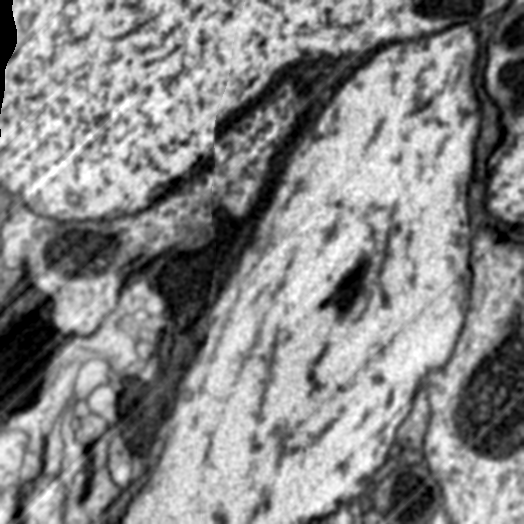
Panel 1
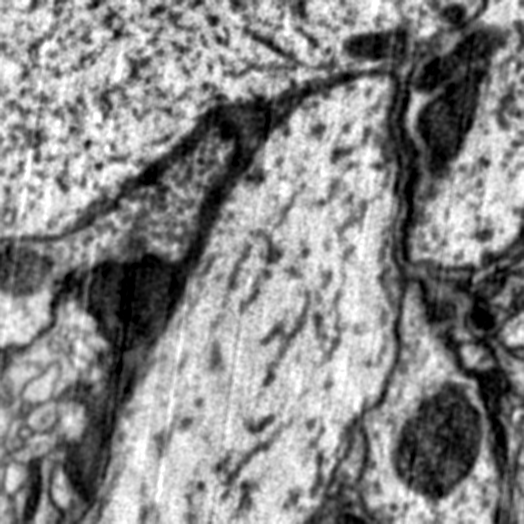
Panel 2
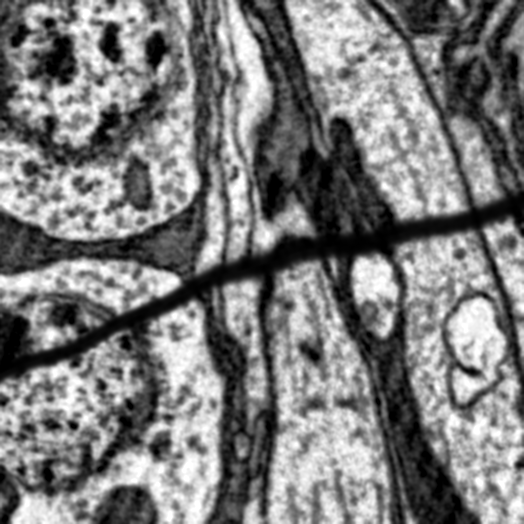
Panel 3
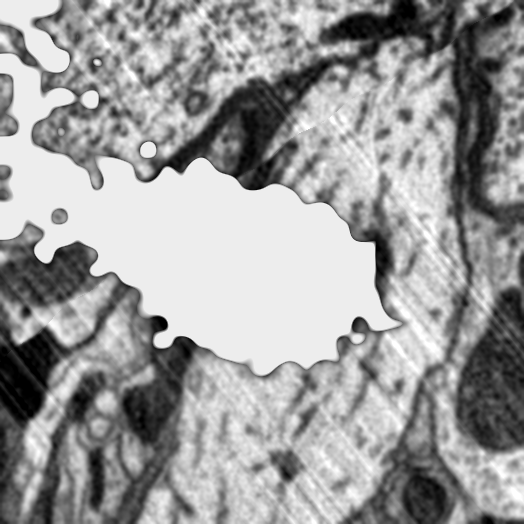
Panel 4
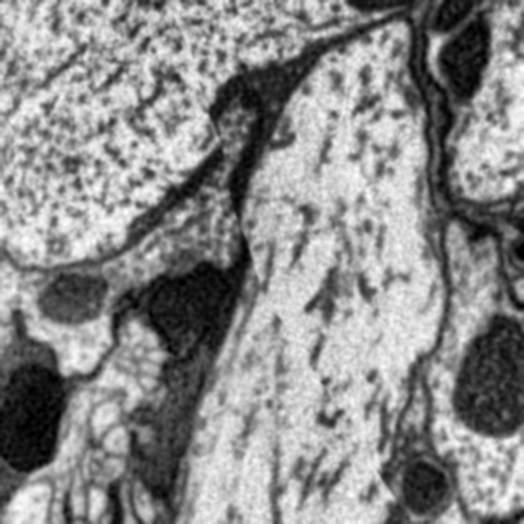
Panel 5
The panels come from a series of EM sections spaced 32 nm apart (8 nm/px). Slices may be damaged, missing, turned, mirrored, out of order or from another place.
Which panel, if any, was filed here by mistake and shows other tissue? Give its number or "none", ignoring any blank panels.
3

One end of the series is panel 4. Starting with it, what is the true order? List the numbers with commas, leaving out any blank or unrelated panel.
4, 1, 5, 2

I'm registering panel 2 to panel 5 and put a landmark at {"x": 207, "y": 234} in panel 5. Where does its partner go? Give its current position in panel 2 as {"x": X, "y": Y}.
{"x": 159, "y": 226}

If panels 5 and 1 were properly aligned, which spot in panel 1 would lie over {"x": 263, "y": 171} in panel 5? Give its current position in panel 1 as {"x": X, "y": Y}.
{"x": 303, "y": 160}

